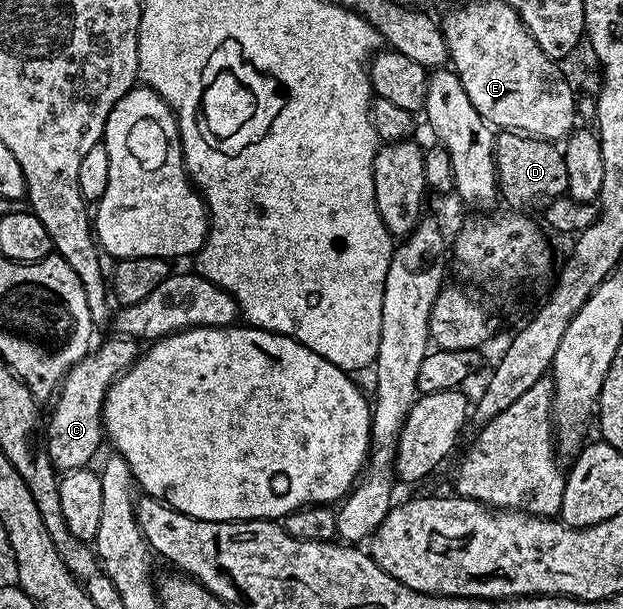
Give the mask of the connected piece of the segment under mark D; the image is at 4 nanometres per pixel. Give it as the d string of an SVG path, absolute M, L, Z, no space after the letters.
M501 131L494 136L493 139L493 158L497 164L497 184L499 186L499 197L503 202L506 201L506 206L512 207L514 210L521 211L526 207L524 205L529 205L532 201L537 201L540 197L545 197L544 199L552 199L554 197L562 196L567 190L567 167L565 166L565 159L562 150L558 148L554 142L551 141L541 141L538 137L526 137L523 133L515 133L512 131Z

